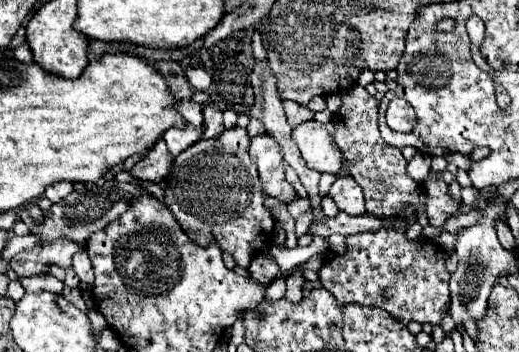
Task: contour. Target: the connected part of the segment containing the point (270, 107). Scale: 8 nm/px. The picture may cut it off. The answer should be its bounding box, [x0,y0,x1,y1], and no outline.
[249,61,325,221]

